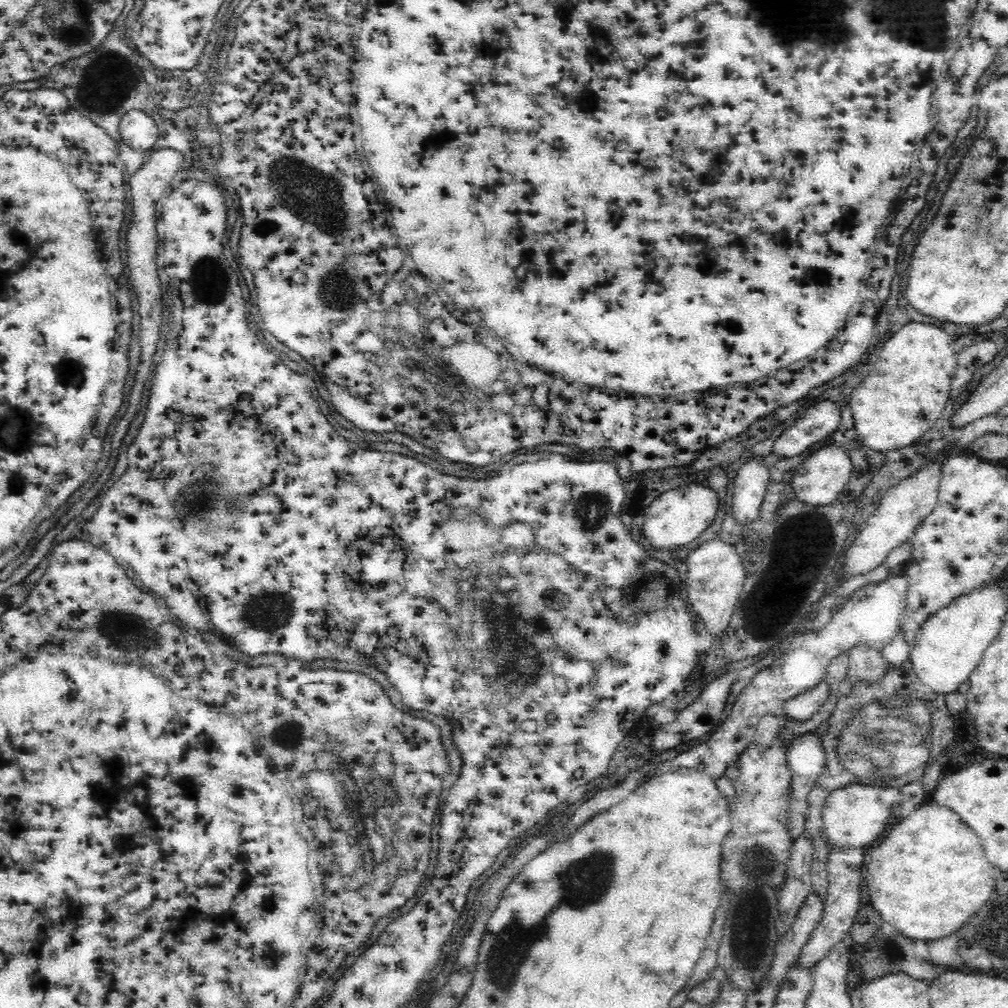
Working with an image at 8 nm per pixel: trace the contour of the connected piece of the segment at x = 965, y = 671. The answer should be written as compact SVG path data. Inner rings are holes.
M1000 579L994 580L972 596L954 600L952 606L936 612L922 624L915 645L909 653L908 662L929 692L941 695L956 692L958 686L967 682L971 672L980 665L986 647L996 636L1007 610L999 582Z

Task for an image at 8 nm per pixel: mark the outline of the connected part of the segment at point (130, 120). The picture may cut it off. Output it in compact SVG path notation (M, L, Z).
M128 110L122 118L120 124L120 134L122 140L126 141L128 146L136 150L146 150L146 148L155 148L154 142L158 138L158 128L154 120L144 114L142 110Z

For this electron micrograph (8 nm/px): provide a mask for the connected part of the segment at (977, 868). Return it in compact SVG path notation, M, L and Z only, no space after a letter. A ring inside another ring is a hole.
M934 803L921 804L906 818L892 825L885 836L870 852L870 860L867 861L867 893L881 920L892 925L902 936L924 940L925 943L946 938L966 926L966 922L970 922L970 918L990 900L996 882L994 866L986 860L977 834L950 809Z

